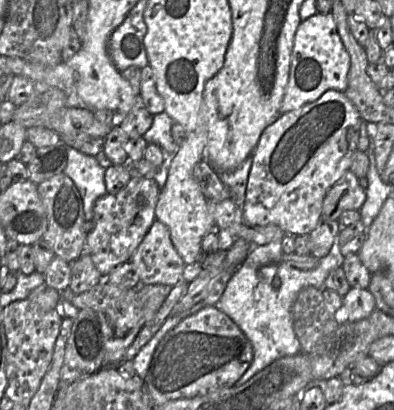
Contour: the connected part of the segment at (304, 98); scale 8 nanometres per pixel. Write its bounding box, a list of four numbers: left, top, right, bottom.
[280,13,351,114]

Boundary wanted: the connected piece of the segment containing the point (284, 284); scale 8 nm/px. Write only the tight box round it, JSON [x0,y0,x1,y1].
[214,240,345,386]

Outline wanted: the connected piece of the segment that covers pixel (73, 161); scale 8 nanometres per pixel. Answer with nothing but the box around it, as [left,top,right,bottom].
[63,147,107,222]

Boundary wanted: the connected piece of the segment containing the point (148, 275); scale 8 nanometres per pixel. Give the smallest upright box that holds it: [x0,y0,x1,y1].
[130,220,184,286]

